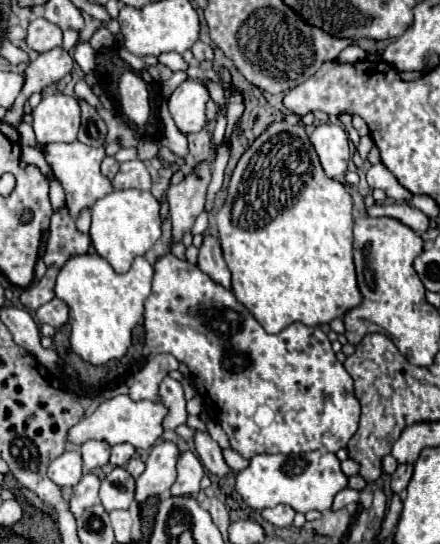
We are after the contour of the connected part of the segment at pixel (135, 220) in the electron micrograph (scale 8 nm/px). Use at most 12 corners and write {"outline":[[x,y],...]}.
{"outline":[[114,190],[92,206],[90,238],[126,272],[162,236],[160,202]]}

